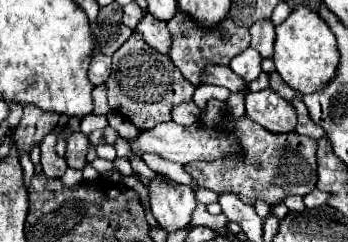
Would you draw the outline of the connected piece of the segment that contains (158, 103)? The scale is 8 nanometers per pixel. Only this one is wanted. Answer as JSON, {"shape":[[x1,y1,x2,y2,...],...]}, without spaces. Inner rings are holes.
{"shape":[[133,33,115,53,111,75,105,81,109,107,133,123,139,131,153,129,155,125,169,121,175,105,191,101,195,87,181,75,181,71,173,65,173,61,157,53,153,47,145,45,139,33]]}

